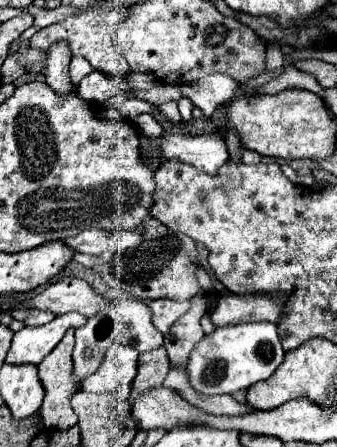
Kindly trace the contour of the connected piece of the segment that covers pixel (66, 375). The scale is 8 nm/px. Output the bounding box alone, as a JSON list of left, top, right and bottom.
[38,328,78,430]

